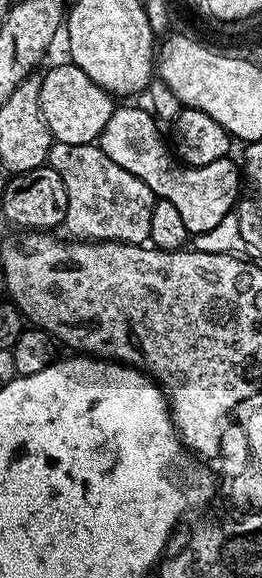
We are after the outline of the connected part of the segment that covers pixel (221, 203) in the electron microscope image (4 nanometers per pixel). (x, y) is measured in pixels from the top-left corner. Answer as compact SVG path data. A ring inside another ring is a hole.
M143 105L141 106L124 106L121 110L120 107L113 109L110 120L106 120L106 128L102 128L98 139L100 150L106 152L106 156L110 156L114 164L118 164L118 168L126 168L130 176L138 176L138 180L142 180L142 184L146 184L146 188L150 188L157 199L170 200L170 204L178 208L178 213L181 214L189 235L195 236L202 232L210 232L210 228L216 227L227 214L235 211L236 203L239 202L242 193L241 167L237 163L235 166L231 157L214 160L214 164L205 166L185 166L170 149L165 135L164 138L160 135L159 128L161 127L157 119Z

